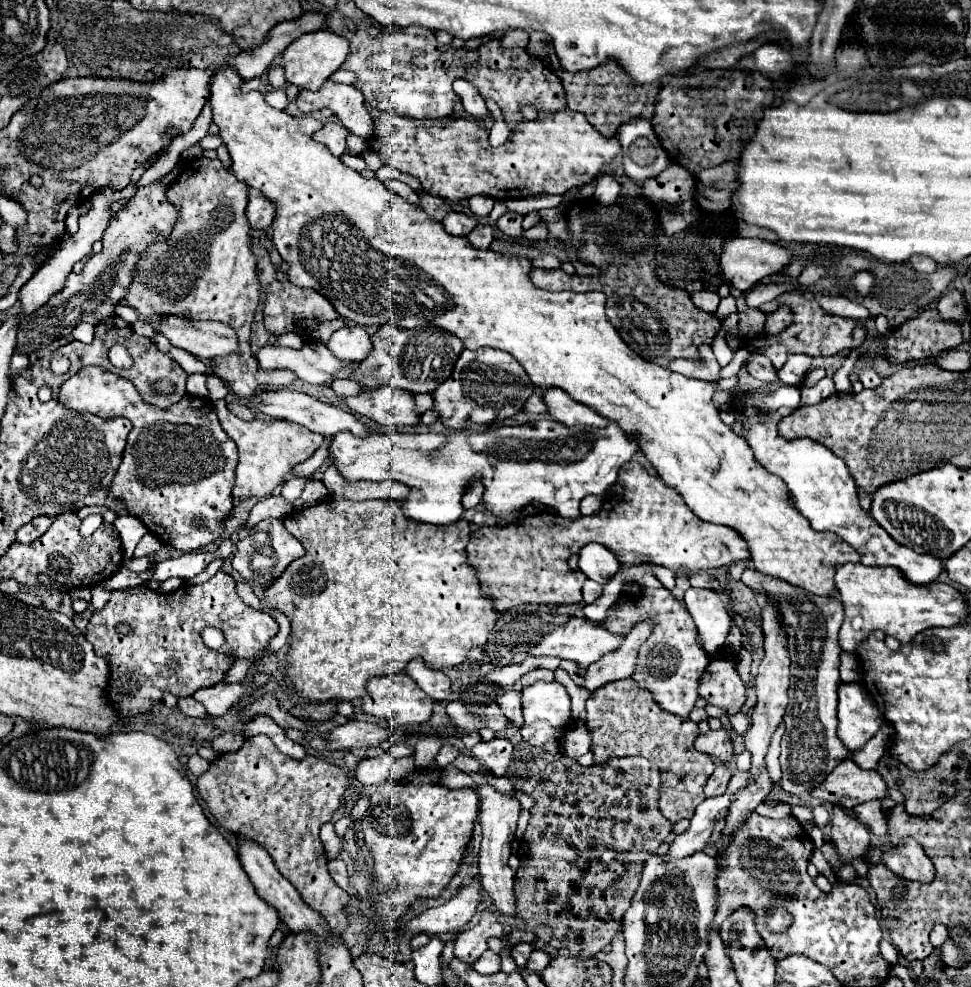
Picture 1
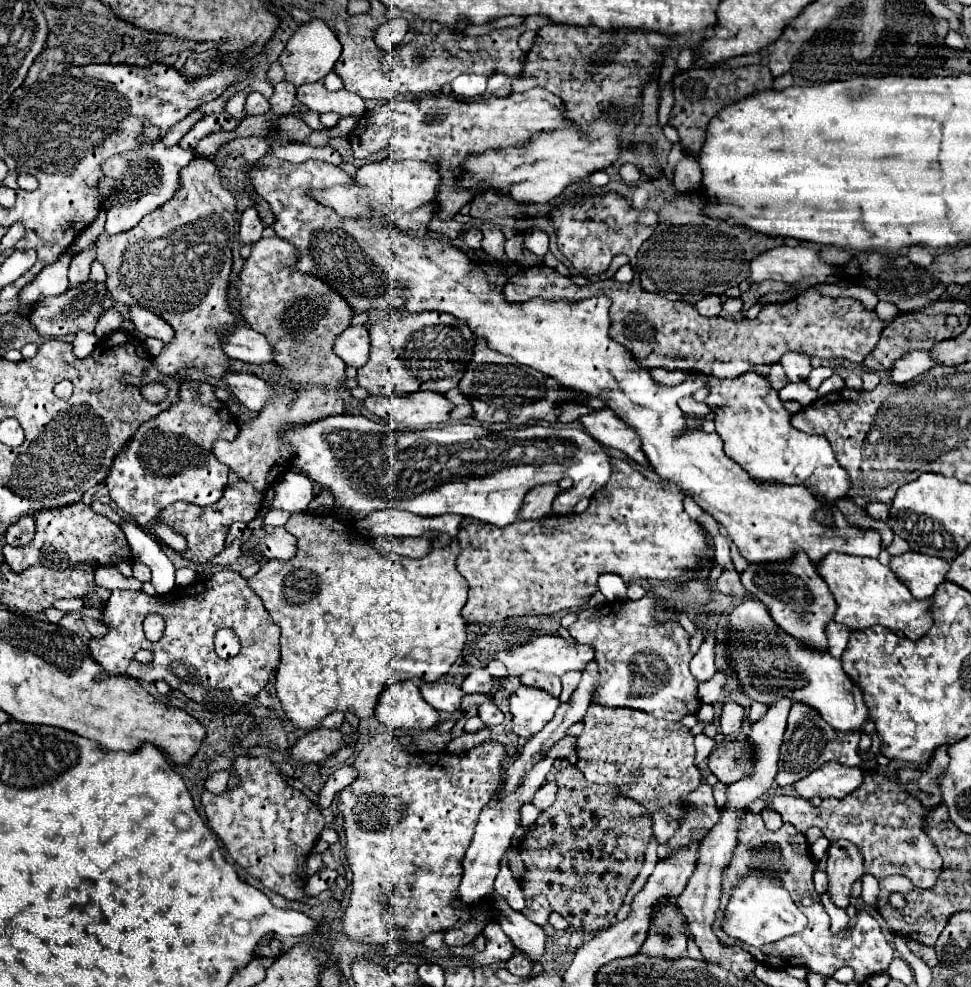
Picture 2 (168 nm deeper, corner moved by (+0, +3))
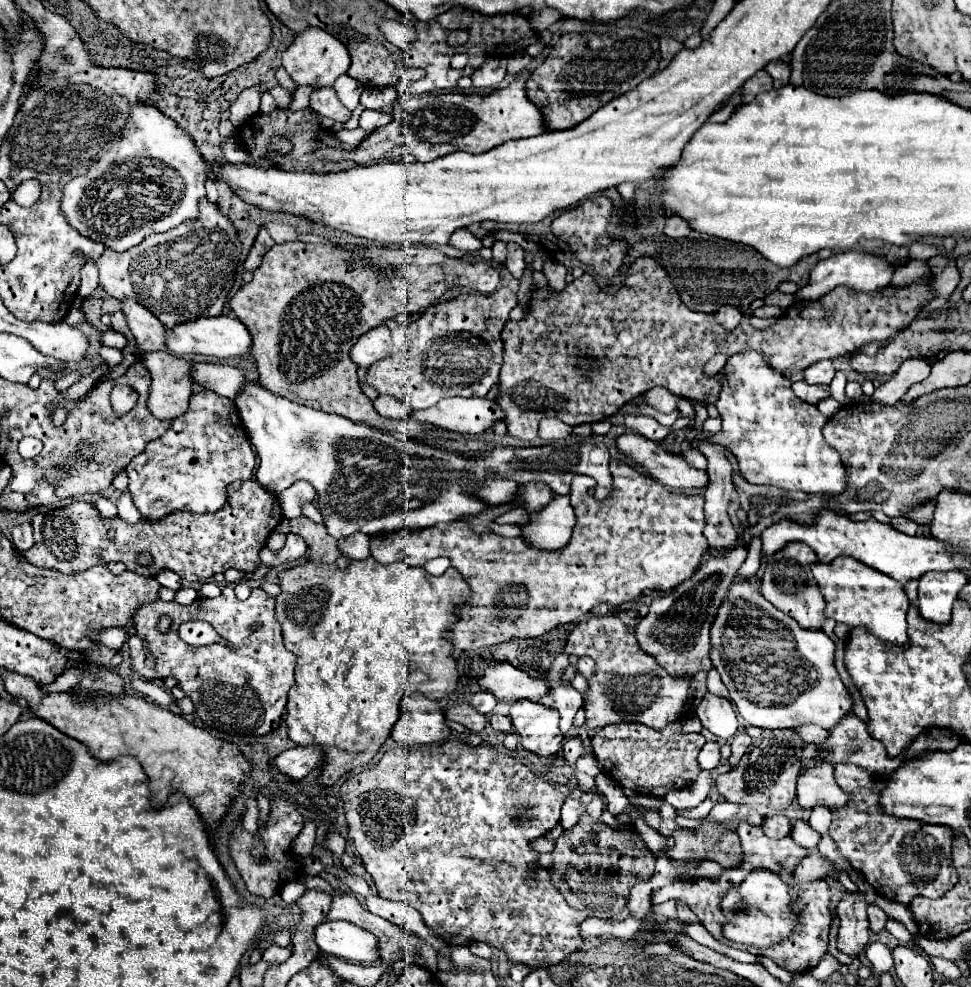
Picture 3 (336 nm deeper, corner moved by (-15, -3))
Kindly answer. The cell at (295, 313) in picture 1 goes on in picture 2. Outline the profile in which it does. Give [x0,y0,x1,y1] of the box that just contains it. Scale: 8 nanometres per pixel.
[212,236,352,492]

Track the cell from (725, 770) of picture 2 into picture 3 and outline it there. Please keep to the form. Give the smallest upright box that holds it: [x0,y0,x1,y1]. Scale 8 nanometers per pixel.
[717,730,805,818]

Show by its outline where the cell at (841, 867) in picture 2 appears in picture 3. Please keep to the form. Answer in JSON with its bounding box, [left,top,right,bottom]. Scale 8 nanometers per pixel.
[837,894,869,958]

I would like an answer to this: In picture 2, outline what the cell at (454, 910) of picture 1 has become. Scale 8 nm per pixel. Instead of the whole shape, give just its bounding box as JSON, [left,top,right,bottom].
[462,734,576,908]

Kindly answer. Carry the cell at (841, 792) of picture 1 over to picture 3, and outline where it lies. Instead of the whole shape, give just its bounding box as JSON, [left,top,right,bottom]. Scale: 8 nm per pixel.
[797,764,847,808]

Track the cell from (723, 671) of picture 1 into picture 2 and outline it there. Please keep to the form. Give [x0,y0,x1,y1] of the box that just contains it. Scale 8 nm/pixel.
[720,698,748,736]

